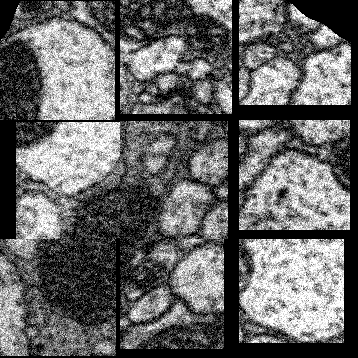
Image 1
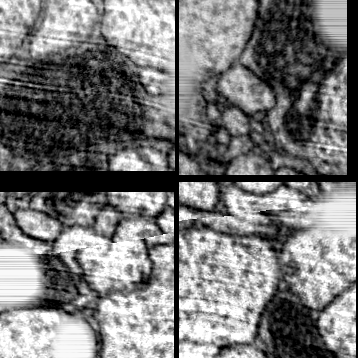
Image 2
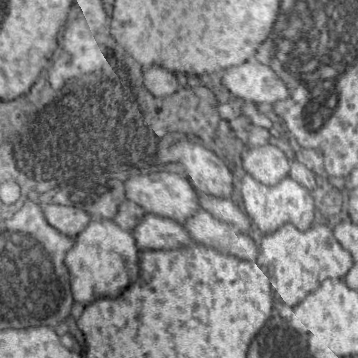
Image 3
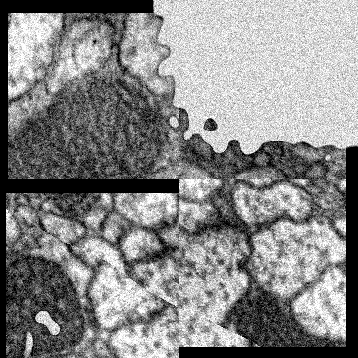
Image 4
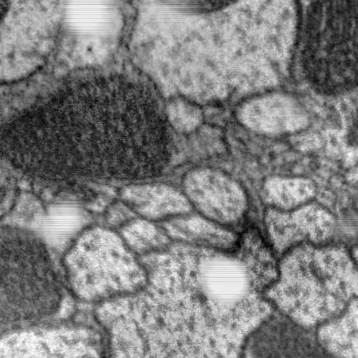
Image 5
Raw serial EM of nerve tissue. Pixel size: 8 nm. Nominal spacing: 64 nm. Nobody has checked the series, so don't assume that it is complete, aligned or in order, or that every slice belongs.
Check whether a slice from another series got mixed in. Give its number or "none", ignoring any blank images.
none

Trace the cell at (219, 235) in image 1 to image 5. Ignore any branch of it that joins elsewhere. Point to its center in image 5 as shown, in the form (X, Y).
(144, 235)

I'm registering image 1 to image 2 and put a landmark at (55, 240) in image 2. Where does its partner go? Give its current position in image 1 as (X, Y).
(173, 295)

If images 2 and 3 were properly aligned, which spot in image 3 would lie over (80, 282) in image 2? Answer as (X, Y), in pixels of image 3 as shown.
(69, 291)

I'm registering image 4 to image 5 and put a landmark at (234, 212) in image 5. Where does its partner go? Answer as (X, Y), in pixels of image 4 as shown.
(200, 183)

